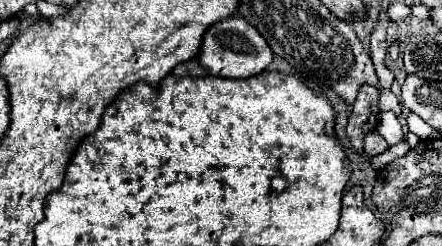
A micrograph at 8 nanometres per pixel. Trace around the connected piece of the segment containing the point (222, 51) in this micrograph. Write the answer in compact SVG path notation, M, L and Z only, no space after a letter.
M241 16L225 18L217 24L213 24L203 38L203 46L199 52L199 62L201 66L211 74L211 76L223 76L223 78L251 78L255 74L261 74L267 70L267 66L273 60L273 52L265 38L257 32L255 26L245 22Z

